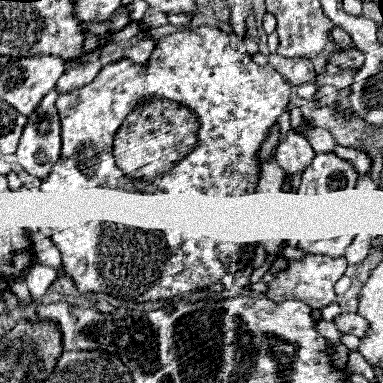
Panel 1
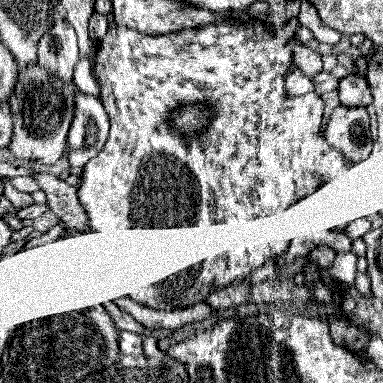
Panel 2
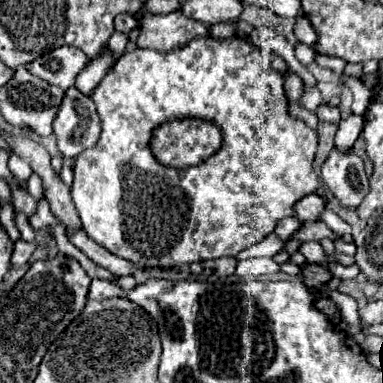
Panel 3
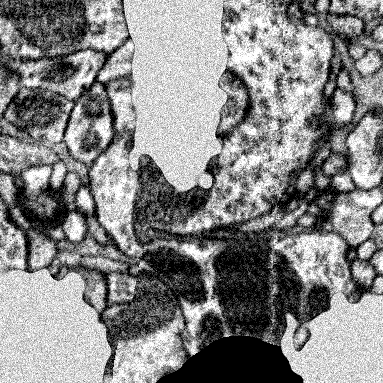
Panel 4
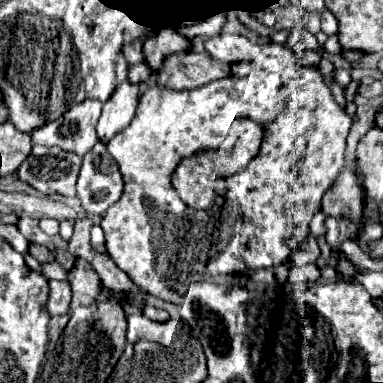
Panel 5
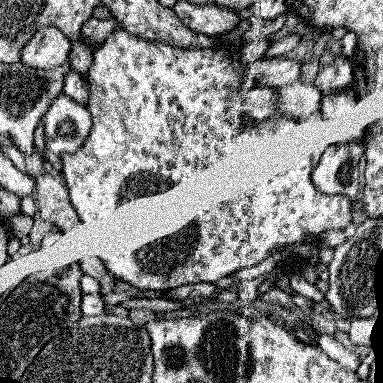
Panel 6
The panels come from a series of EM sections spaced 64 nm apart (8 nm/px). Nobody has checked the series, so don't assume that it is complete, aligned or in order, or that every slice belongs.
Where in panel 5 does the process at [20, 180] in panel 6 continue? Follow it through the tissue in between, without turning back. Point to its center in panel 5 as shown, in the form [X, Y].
[50, 226]

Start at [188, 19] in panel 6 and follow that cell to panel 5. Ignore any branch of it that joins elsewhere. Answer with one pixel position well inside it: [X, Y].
[227, 49]

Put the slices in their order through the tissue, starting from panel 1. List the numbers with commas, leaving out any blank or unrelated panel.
1, 4, 5, 3, 2, 6

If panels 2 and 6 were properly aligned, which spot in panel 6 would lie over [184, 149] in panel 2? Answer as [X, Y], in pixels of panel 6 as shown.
[166, 170]

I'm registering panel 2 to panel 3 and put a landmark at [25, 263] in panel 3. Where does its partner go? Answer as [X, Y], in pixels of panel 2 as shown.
[21, 241]

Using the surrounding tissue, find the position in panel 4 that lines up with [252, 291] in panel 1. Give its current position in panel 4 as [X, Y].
[295, 224]

